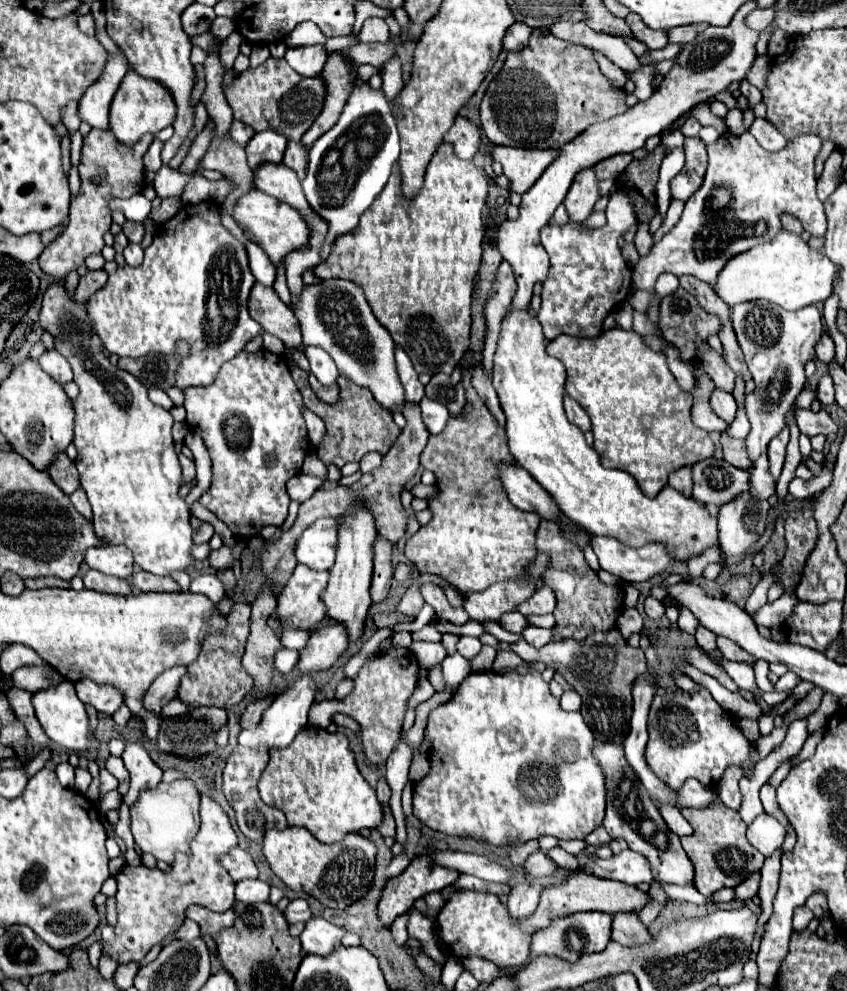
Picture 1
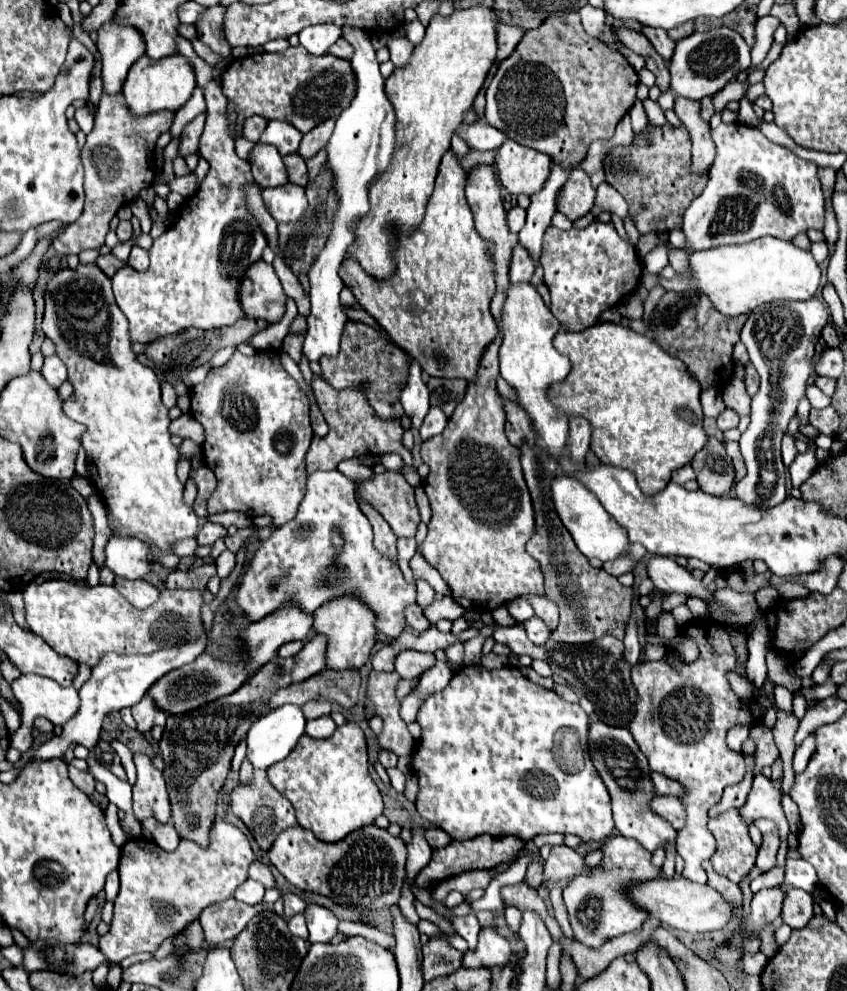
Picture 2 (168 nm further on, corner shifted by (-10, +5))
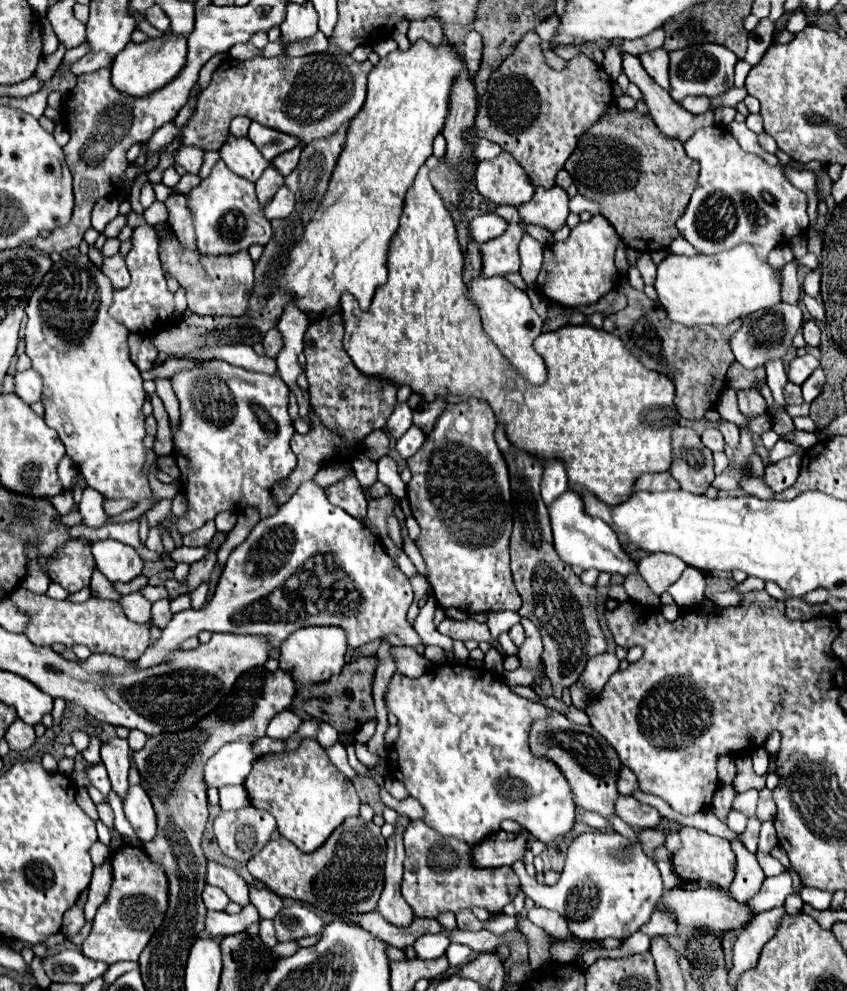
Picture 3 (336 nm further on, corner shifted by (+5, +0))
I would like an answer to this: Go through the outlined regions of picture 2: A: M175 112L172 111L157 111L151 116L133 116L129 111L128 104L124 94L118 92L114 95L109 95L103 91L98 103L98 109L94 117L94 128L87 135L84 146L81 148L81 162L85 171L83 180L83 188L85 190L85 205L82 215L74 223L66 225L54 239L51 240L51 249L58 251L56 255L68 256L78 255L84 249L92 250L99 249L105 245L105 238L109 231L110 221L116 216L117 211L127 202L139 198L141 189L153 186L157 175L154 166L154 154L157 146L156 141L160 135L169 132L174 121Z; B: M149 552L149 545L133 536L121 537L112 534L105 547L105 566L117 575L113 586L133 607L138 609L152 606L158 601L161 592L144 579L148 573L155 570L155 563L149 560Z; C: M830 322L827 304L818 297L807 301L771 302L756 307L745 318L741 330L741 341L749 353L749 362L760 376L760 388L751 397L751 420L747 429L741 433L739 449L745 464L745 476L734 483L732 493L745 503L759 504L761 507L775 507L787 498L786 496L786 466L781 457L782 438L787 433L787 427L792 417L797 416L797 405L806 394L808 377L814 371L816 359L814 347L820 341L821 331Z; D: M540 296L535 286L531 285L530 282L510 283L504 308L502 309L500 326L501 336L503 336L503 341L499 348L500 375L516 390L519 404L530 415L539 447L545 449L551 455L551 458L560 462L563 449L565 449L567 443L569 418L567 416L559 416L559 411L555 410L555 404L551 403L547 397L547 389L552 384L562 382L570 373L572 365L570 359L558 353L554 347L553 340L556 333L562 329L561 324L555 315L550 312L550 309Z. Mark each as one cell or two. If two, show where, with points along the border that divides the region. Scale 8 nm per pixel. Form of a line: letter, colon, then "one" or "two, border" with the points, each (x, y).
A: one
B: two, border (116, 576), (130, 579), (143, 579)
C: one
D: one

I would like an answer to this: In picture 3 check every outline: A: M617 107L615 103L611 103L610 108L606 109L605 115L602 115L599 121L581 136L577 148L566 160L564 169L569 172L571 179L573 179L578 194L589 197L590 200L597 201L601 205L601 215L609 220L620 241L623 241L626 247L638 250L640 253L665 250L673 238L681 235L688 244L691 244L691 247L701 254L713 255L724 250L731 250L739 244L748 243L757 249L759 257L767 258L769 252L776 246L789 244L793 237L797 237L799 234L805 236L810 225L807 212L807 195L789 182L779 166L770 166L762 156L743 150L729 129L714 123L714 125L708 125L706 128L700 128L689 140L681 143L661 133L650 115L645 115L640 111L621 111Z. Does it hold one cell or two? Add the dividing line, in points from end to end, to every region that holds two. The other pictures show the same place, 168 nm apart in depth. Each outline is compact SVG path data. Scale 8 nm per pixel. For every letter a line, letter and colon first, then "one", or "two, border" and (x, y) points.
A: two, border (684, 143), (683, 149), (697, 161), (699, 170), (688, 203), (675, 220), (679, 235)

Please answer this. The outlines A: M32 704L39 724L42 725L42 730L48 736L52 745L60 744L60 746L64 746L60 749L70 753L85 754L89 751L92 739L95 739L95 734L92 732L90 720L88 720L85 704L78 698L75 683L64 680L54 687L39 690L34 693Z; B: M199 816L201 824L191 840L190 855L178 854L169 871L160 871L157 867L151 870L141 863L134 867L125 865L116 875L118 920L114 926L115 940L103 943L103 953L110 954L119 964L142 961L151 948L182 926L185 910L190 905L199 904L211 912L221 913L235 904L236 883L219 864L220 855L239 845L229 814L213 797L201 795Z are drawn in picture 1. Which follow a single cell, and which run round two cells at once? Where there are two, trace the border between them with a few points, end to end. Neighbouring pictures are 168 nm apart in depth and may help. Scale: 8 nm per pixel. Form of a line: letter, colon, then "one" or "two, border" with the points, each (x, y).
A: one
B: one

